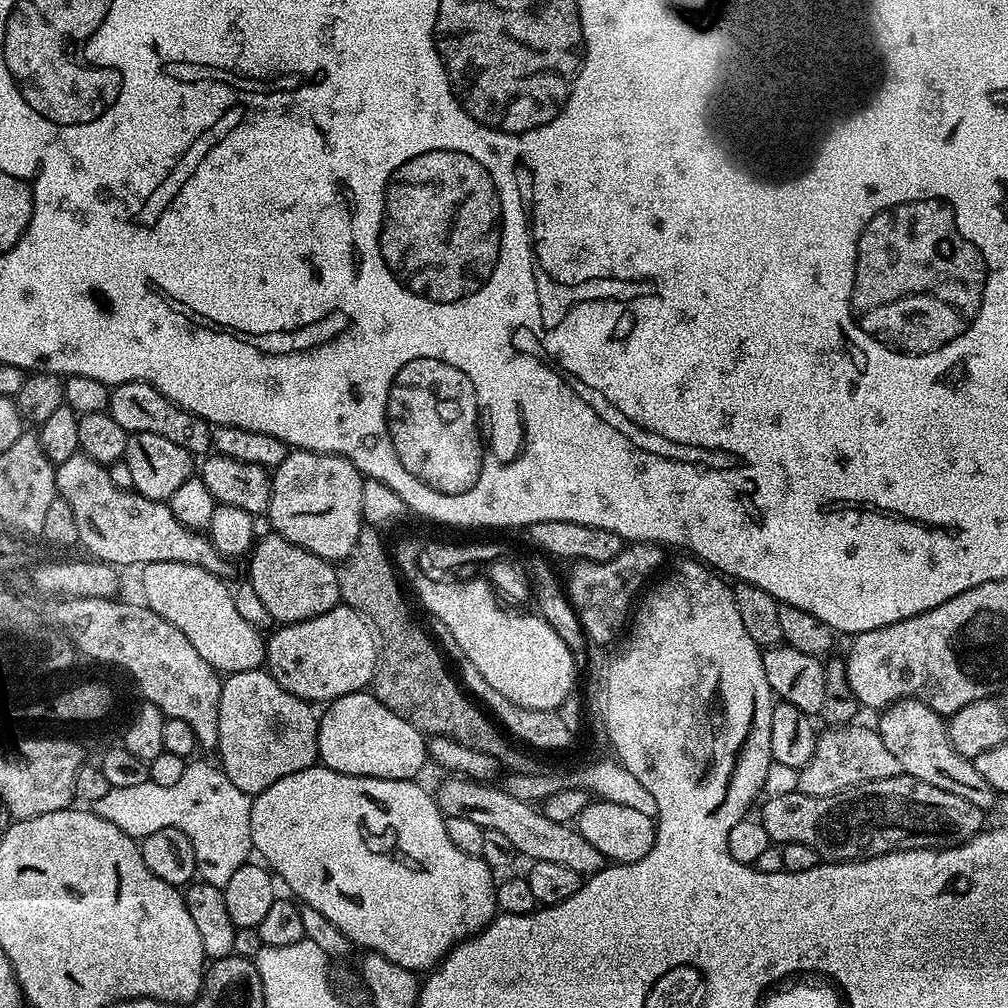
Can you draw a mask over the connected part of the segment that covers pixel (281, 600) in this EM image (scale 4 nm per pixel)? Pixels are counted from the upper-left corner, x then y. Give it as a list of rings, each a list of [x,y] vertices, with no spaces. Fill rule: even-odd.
[[[270,532],[255,543],[252,561],[248,564],[248,580],[260,604],[273,616],[277,625],[297,624],[341,603],[340,573],[329,561],[294,546],[288,539]]]

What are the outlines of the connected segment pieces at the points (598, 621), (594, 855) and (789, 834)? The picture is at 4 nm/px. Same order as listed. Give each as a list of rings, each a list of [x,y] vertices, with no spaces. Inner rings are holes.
[[[629,543],[617,556],[610,558],[610,562],[582,560],[573,567],[576,569],[569,574],[568,580],[566,576],[568,601],[578,614],[584,635],[593,645],[608,644],[616,635],[619,637],[625,631],[634,601],[649,583],[648,576],[659,570],[660,563],[664,560],[664,552],[665,549],[658,544]]]
[[[474,778],[444,779],[448,780],[441,782],[440,789],[435,789],[434,799],[445,817],[470,818],[470,822],[478,822],[478,826],[484,829],[499,830],[514,842],[517,853],[521,857],[528,856],[529,861],[558,862],[558,866],[570,866],[570,870],[579,872],[584,878],[605,867],[604,856],[598,854],[598,850],[594,850],[594,846],[590,846],[571,823],[550,822],[539,807],[531,808],[526,801],[494,788],[490,782],[479,782]]]
[[[905,774],[859,784],[833,796],[811,796],[797,790],[768,796],[765,801],[758,819],[769,841],[776,846],[805,844],[824,862],[862,860],[915,848],[953,848],[986,828],[985,809]]]

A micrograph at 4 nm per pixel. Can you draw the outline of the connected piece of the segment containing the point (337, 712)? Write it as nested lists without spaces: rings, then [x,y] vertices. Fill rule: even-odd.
[[[371,691],[346,694],[325,708],[328,709],[319,717],[318,726],[318,760],[323,767],[351,776],[416,780],[424,763],[429,763],[425,733],[406,722],[406,718],[398,718]]]

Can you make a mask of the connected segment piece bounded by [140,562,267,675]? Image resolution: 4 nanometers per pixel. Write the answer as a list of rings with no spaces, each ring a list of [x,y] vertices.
[[[178,562],[148,563],[140,573],[145,605],[181,630],[217,672],[232,675],[265,663],[267,643],[263,635],[244,618],[221,577],[202,567]]]

